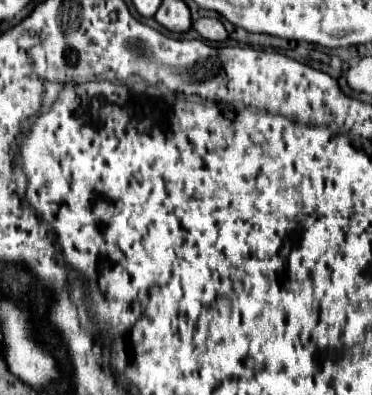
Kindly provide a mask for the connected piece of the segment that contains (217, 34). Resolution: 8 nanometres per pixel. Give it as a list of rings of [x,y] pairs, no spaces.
[[[214,17],[198,19],[192,27],[194,27],[204,39],[208,39],[208,41],[226,41],[226,37],[228,37],[224,25],[222,25],[218,19],[214,19]]]

